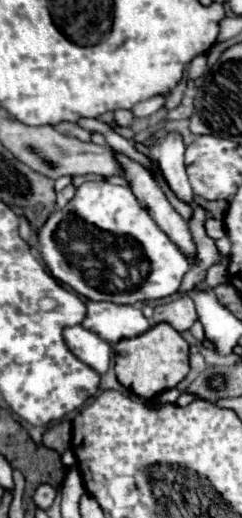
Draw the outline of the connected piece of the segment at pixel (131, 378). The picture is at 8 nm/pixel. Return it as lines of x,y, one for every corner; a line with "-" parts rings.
157,323
145,333
121,339
115,345
115,371
119,383
143,399
175,387
189,373
189,343
169,323

